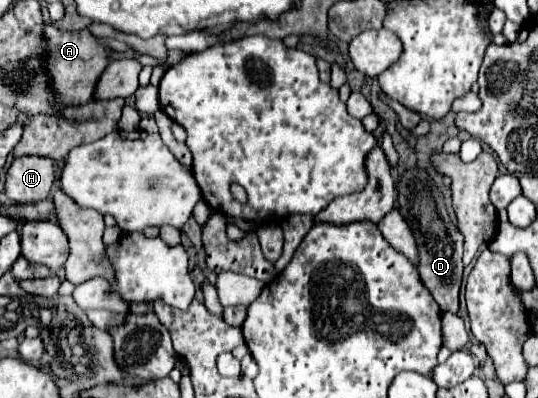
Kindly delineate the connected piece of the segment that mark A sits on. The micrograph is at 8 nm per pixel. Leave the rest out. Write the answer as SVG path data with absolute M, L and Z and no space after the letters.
M45 25L45 39L47 39L47 51L49 51L49 65L47 73L53 81L53 89L57 97L65 105L83 105L93 99L95 85L109 65L109 53L111 49L97 43L97 39L91 35L91 31L61 31L53 25Z

